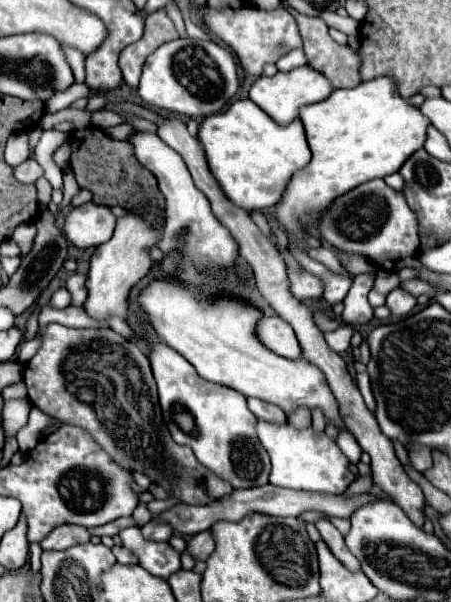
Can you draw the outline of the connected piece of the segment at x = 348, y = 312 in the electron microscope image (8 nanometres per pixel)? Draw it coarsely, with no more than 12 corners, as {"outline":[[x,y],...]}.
{"outline":[[357,275],[345,297],[343,323],[363,325],[373,317],[367,293],[375,275]]}

